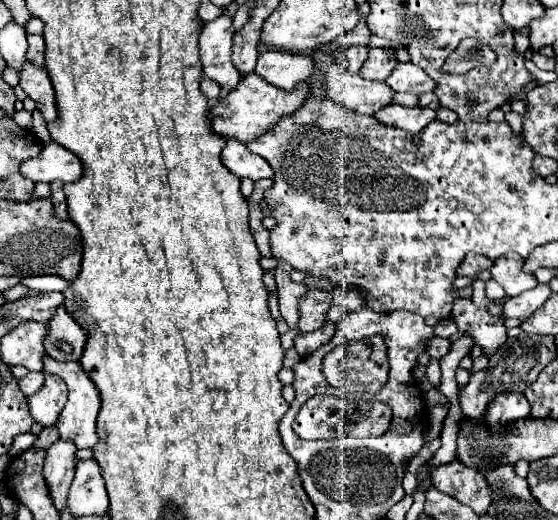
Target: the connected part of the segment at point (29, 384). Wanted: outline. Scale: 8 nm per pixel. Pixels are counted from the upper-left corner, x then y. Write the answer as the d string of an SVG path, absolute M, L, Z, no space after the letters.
M28 372L20 382L20 390L26 394L26 396L32 396L34 392L38 392L44 384L44 374L42 372Z

